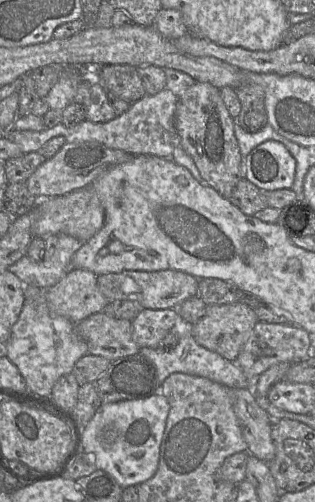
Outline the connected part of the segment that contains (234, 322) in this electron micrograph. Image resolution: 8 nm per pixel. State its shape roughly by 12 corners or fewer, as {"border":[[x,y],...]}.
{"border":[[244,303],[207,305],[199,345],[235,362],[258,321]]}

